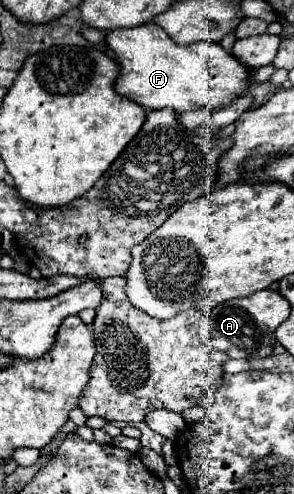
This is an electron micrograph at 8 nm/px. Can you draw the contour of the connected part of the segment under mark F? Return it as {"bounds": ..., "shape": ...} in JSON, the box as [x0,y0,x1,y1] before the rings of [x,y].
{"bounds":[105,22,251,114],"shape":[[[155,22],[111,30],[105,34],[105,44],[115,54],[119,66],[119,76],[113,86],[115,92],[149,110],[173,108],[181,114],[201,106],[227,106],[231,100],[245,94],[251,84],[247,66],[231,56],[221,44],[193,42],[179,46]]]}

